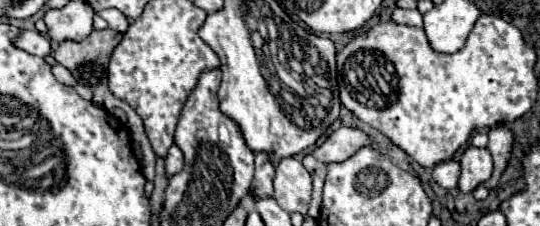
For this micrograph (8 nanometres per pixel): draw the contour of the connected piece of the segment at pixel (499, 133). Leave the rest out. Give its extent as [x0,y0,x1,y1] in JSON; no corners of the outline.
[483,125,513,189]

